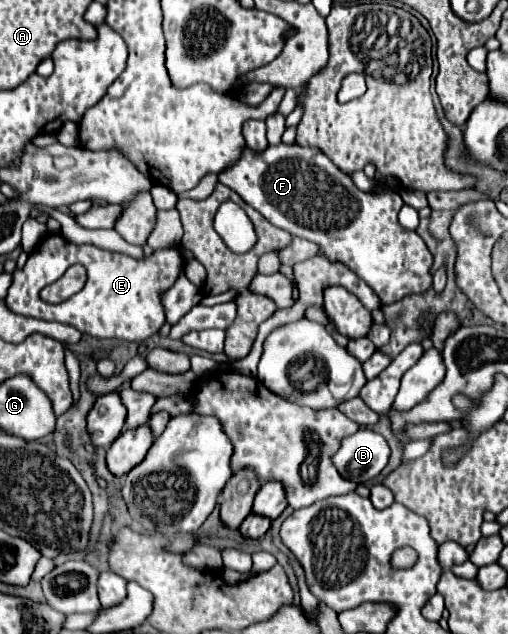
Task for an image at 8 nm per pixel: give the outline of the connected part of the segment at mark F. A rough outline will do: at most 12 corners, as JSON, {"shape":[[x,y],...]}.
{"shape":[[242,149],[218,173],[314,241],[382,307],[432,287],[432,253],[386,185],[318,149]]}

